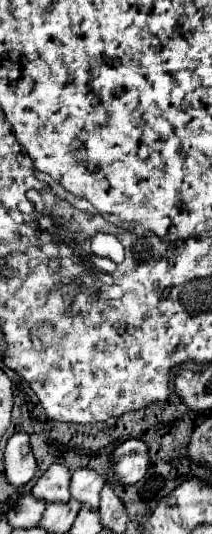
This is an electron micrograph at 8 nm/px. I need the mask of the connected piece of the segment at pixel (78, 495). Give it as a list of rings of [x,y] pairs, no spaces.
[[[79,468],[73,472],[69,492],[71,492],[71,498],[75,498],[77,502],[91,506],[91,510],[97,510],[99,508],[99,492],[101,492],[103,484],[105,484],[103,474],[97,474],[87,468]]]

